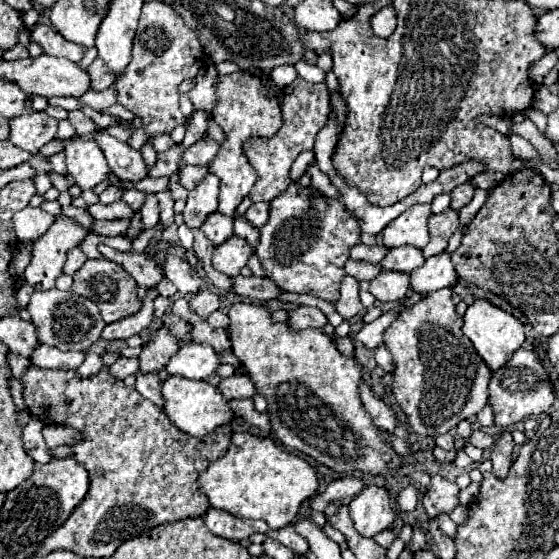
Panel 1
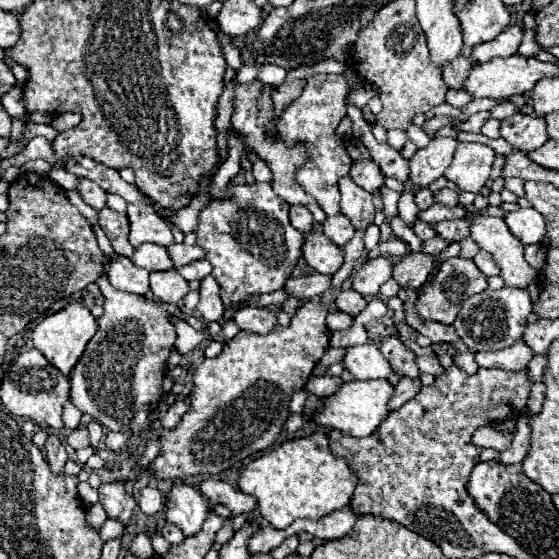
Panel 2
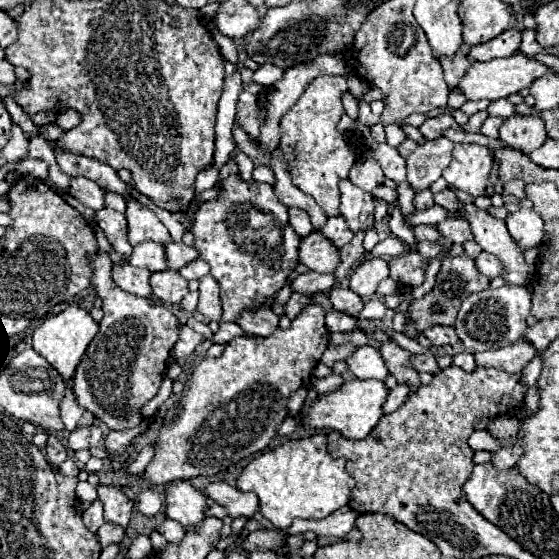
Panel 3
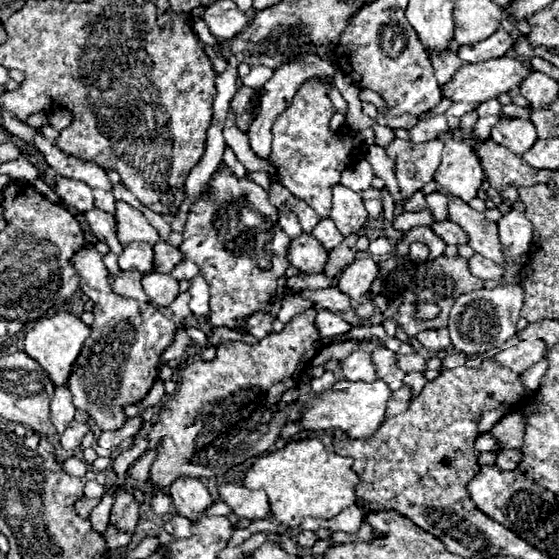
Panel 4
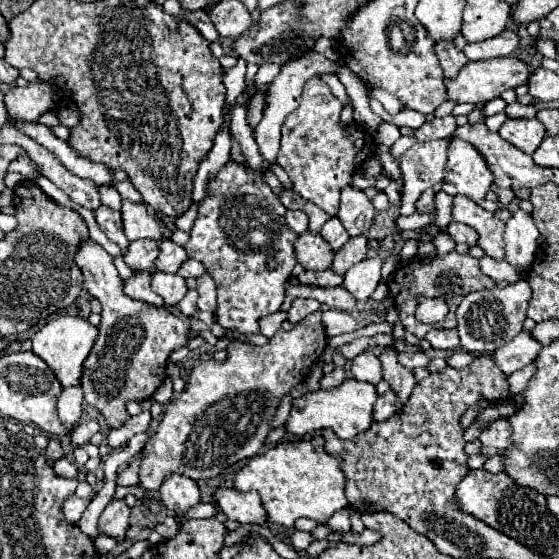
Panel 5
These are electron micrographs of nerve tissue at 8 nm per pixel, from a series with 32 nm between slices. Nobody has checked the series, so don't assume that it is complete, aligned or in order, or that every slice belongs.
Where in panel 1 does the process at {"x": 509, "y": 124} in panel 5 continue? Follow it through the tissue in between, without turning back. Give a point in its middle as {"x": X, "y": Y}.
{"x": 30, "y": 132}

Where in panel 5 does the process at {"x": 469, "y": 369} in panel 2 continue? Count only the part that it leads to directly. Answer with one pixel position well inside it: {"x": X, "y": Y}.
{"x": 459, "y": 360}

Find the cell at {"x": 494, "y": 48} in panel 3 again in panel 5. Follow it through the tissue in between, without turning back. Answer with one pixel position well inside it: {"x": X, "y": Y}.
{"x": 504, "y": 45}

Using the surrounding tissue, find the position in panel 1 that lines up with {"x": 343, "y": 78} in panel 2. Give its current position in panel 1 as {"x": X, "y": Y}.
{"x": 215, "y": 78}

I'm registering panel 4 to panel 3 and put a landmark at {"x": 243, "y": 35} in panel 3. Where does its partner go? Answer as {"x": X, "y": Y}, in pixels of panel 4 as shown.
{"x": 235, "y": 36}

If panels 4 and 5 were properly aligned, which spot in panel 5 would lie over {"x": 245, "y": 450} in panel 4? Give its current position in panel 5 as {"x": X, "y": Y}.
{"x": 237, "y": 451}

